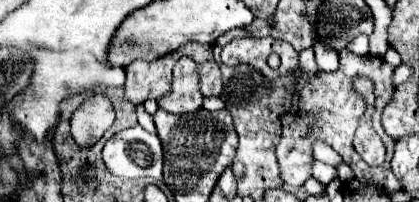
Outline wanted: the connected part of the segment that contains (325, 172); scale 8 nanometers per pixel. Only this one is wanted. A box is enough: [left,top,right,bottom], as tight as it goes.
[312,161,338,185]

